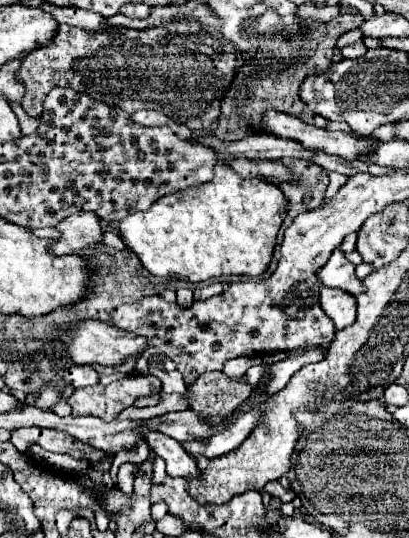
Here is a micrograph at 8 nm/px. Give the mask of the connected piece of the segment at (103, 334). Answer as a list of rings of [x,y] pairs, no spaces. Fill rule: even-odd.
[[[86,321],[74,331],[68,355],[78,365],[120,365],[128,357],[140,357],[148,339],[126,333],[102,321]]]

